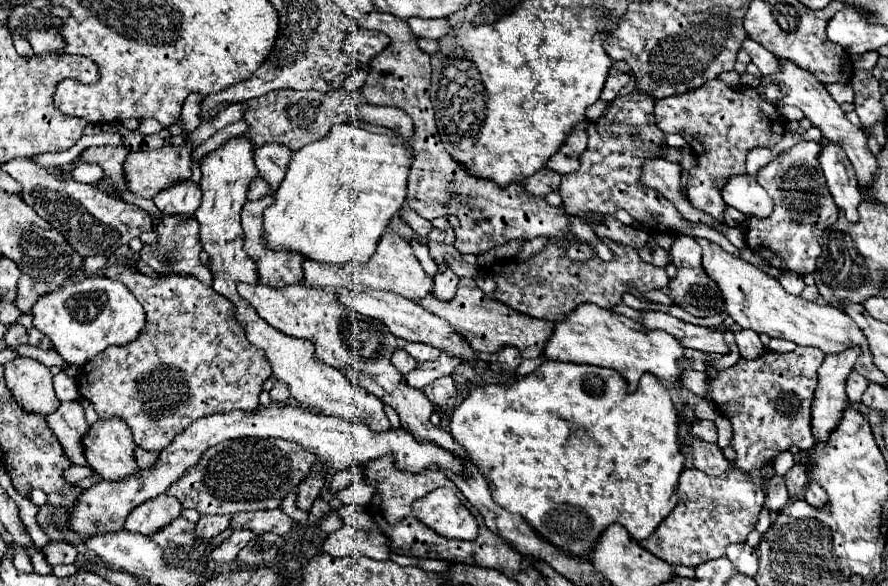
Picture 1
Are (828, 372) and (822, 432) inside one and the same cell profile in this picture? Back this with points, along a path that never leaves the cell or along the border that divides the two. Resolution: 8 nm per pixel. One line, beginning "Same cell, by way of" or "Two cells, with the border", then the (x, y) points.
Same cell, by way of (825, 411)

